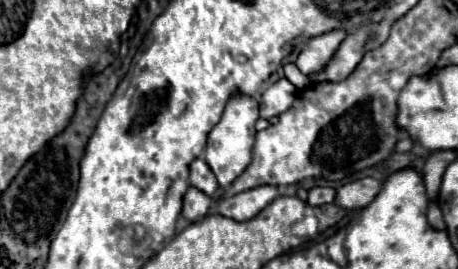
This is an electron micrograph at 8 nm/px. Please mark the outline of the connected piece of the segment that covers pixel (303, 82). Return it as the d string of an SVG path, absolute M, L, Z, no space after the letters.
M287 64L283 70L285 70L285 78L287 78L295 88L303 90L303 88L311 86L311 78L309 78L307 74L303 74L295 64Z

